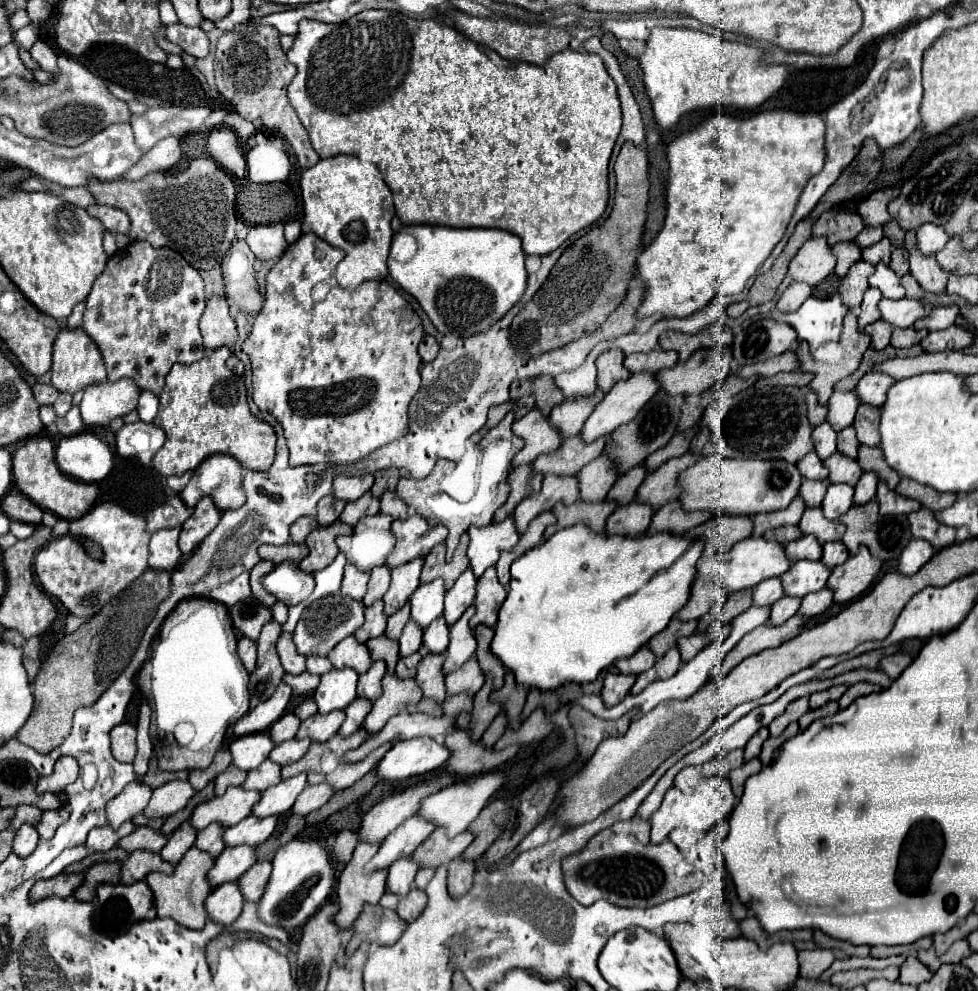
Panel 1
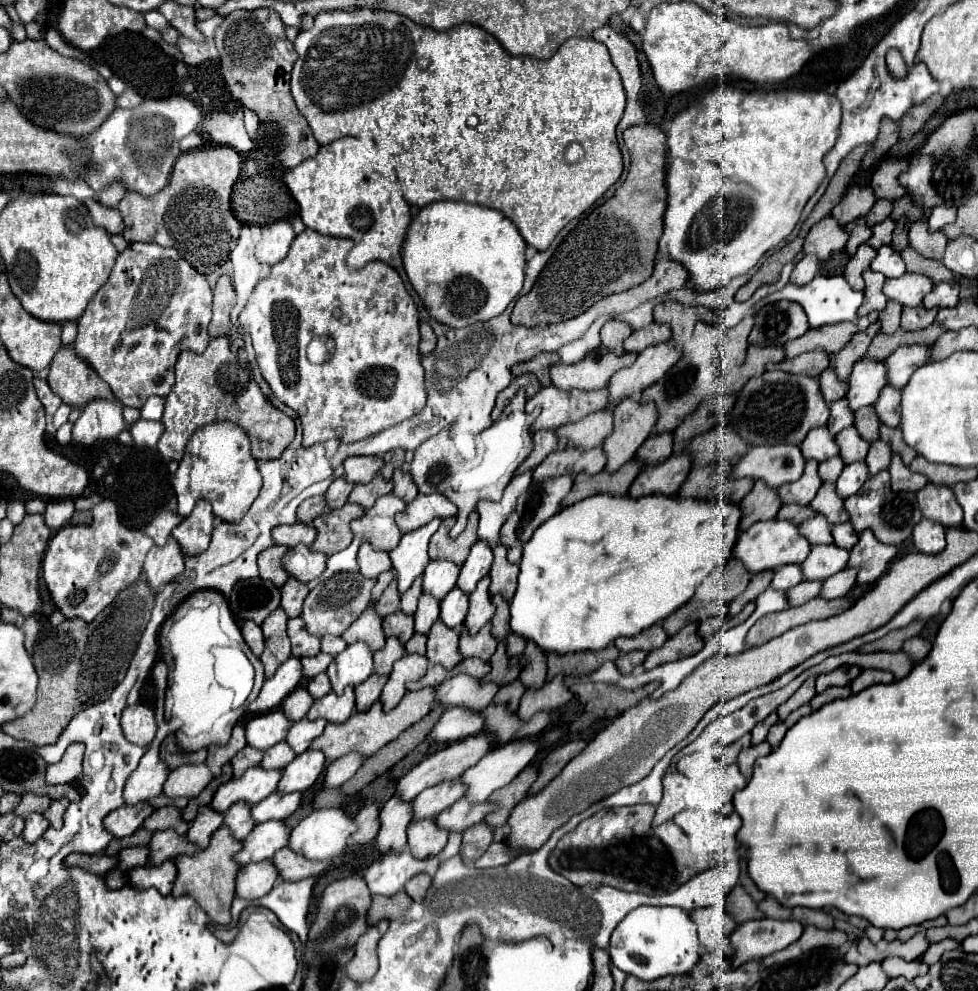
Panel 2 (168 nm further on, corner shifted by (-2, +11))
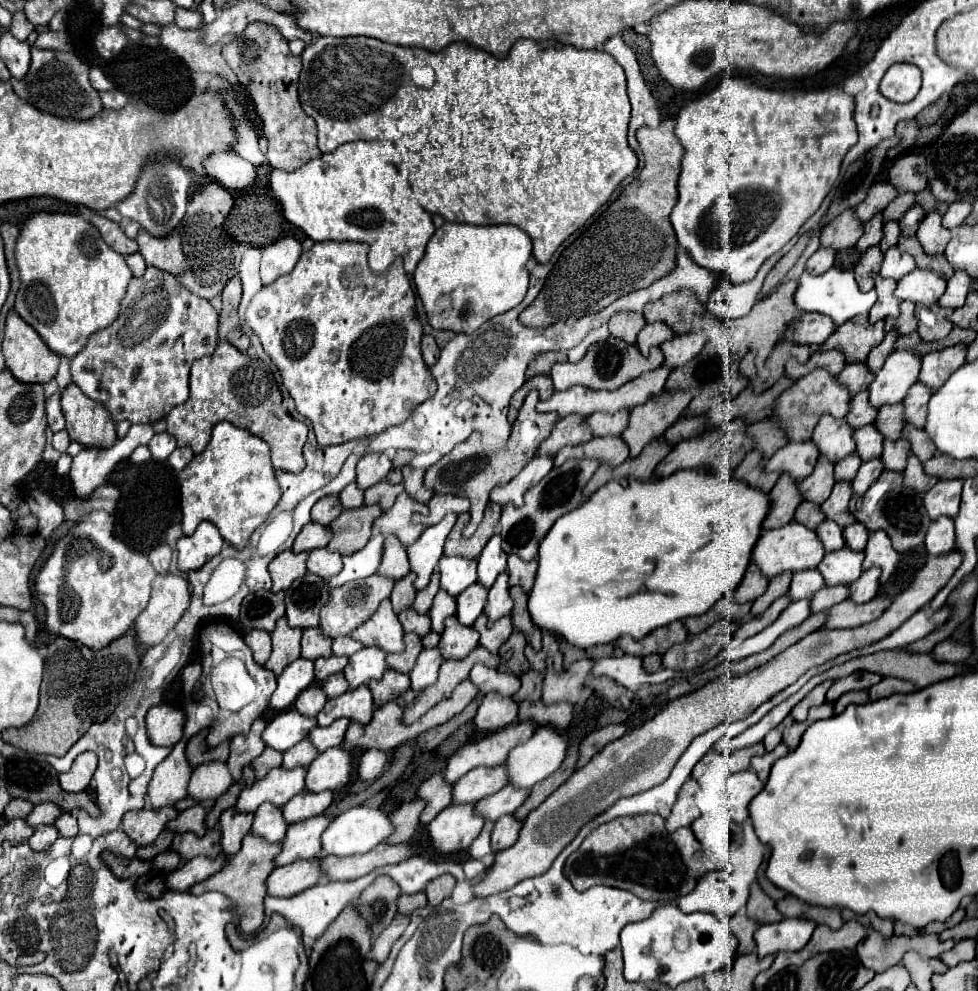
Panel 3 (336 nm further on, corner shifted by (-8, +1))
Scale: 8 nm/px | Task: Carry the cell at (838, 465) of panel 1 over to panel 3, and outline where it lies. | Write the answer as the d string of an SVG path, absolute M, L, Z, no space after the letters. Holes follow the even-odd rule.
M861 427L855 433L855 443L857 443L857 455L861 457L861 461L871 461L871 459L879 459L881 451L883 451L883 437L881 433L873 427Z

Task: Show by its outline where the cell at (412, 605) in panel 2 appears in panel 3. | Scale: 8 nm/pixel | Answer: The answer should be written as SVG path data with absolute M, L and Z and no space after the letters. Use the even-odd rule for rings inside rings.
M435 571L433 575L431 575L431 581L429 581L429 585L423 589L423 591L419 591L417 593L417 599L415 599L415 603L413 603L413 611L417 611L417 613L429 613L429 609L431 609L431 603L433 603L433 597L435 597L435 593L439 591L439 573Z

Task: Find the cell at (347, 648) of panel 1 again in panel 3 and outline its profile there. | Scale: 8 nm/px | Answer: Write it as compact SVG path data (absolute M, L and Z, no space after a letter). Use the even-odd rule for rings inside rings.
M381 601L377 613L363 625L359 625L351 637L363 645L377 645L385 653L403 651L403 629L397 615L391 609L391 601Z

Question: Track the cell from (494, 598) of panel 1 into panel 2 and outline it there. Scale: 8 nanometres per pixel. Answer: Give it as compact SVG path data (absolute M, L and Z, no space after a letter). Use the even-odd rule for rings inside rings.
M497 545L493 549L493 553L495 553L495 561L489 571L489 575L491 575L489 591L491 591L491 595L501 593L507 601L511 601L515 595L515 587L517 587L519 565L507 561L507 549L503 545Z

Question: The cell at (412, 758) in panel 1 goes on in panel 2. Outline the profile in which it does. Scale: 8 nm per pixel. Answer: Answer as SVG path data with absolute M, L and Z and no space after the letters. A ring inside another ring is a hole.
M447 709L443 717L437 721L429 737L437 743L451 743L461 741L469 735L479 735L485 727L483 711L471 711L471 709Z

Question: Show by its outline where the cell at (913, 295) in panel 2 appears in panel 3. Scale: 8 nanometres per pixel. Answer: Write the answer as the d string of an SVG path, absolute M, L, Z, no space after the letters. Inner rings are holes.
M915 269L905 275L895 289L899 301L913 301L921 305L933 305L945 293L945 279L929 269Z

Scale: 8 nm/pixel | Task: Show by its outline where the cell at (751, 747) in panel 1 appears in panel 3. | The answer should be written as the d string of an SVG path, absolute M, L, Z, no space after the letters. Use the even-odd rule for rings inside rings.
M775 727L775 729L771 729L771 731L765 735L765 739L763 739L765 749L771 751L775 745L779 745L779 743L781 743L781 735L783 735L783 727Z

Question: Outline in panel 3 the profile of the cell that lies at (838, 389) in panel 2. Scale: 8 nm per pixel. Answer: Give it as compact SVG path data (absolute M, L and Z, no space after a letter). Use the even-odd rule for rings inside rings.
M865 363L845 365L845 369L837 375L839 383L843 383L843 387L847 387L847 391L851 391L851 397L857 395L859 391L869 389L873 377L875 377L875 375L865 367Z

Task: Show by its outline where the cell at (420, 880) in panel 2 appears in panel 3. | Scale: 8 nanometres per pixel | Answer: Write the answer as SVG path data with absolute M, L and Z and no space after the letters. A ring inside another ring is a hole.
M443 875L443 877L429 881L425 887L425 895L427 895L429 905L437 907L445 897L451 897L453 887L455 887L455 879L451 875Z

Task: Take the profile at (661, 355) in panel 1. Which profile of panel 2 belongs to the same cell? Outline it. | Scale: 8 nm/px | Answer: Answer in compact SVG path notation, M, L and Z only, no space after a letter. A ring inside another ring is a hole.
M651 323L643 329L637 329L631 333L629 339L625 339L625 351L643 351L649 345L661 343L661 341L669 341L671 339L671 329L669 325L659 325L659 323Z

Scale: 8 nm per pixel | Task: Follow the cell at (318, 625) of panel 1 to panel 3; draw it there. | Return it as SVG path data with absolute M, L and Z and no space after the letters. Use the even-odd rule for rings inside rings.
M371 575L367 579L359 579L359 581L351 581L339 589L331 589L329 593L329 601L327 605L323 605L321 609L321 623L319 629L323 631L323 635L327 635L329 639L337 639L343 635L351 635L351 631L359 625L363 625L379 607L379 603L383 599L387 599L393 591L393 581L381 575Z

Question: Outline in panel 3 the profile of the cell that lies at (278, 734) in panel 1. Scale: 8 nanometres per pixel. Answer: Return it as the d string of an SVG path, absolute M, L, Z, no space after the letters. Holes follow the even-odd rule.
M309 687L307 691L303 691L297 701L295 701L295 709L301 715L309 715L309 717L317 717L317 713L323 709L327 697L319 687Z

